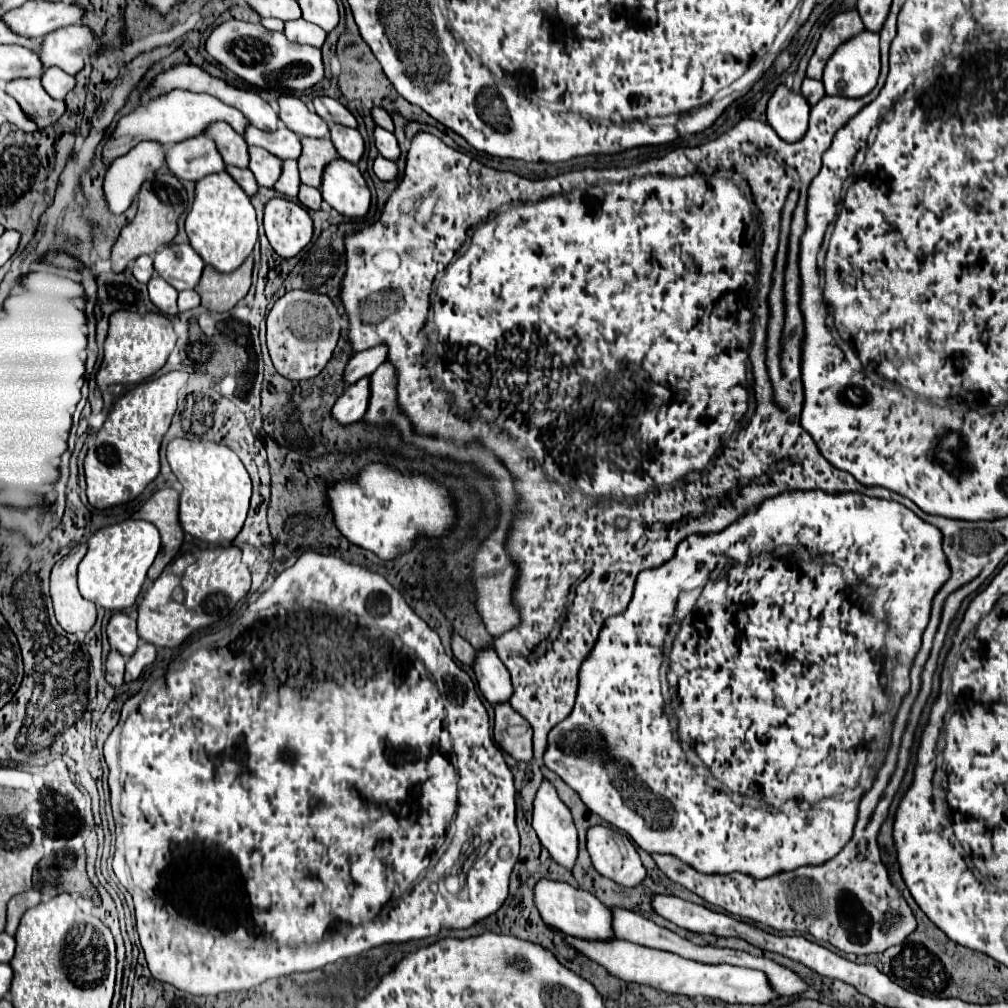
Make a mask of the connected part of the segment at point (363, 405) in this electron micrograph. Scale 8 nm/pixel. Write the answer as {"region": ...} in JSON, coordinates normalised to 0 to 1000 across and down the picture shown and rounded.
{"region":[[[358,376],[352,382],[346,382],[342,390],[334,396],[328,406],[328,414],[336,422],[348,422],[360,416],[366,400],[366,376]]]}

